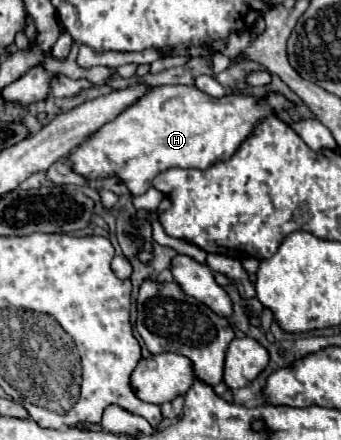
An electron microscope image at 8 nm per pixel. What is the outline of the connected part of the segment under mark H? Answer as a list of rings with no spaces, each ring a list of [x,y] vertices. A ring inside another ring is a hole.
[[[161,85],[149,89],[113,121],[77,145],[67,155],[67,161],[85,179],[115,177],[127,187],[151,187],[155,175],[169,167],[209,169],[217,161],[229,159],[263,117],[271,115],[273,109],[287,107],[291,103],[275,93],[261,101],[239,93],[213,99],[197,87]]]

